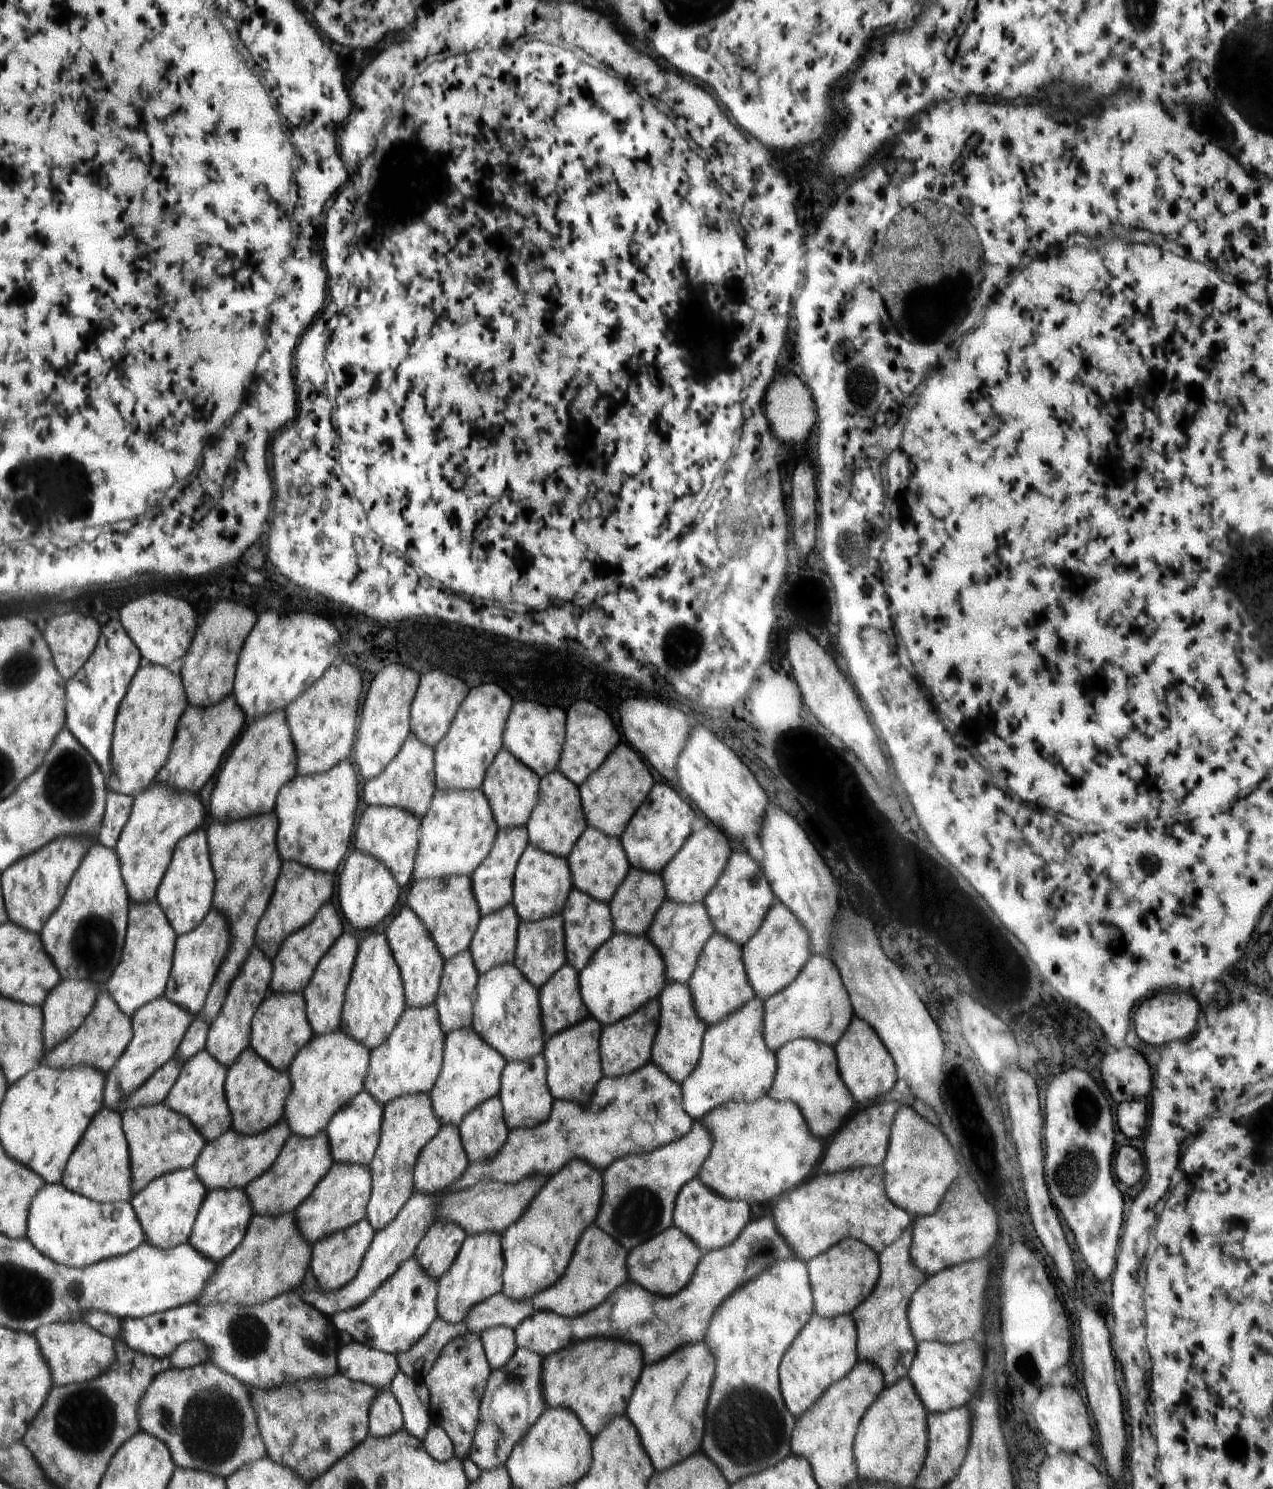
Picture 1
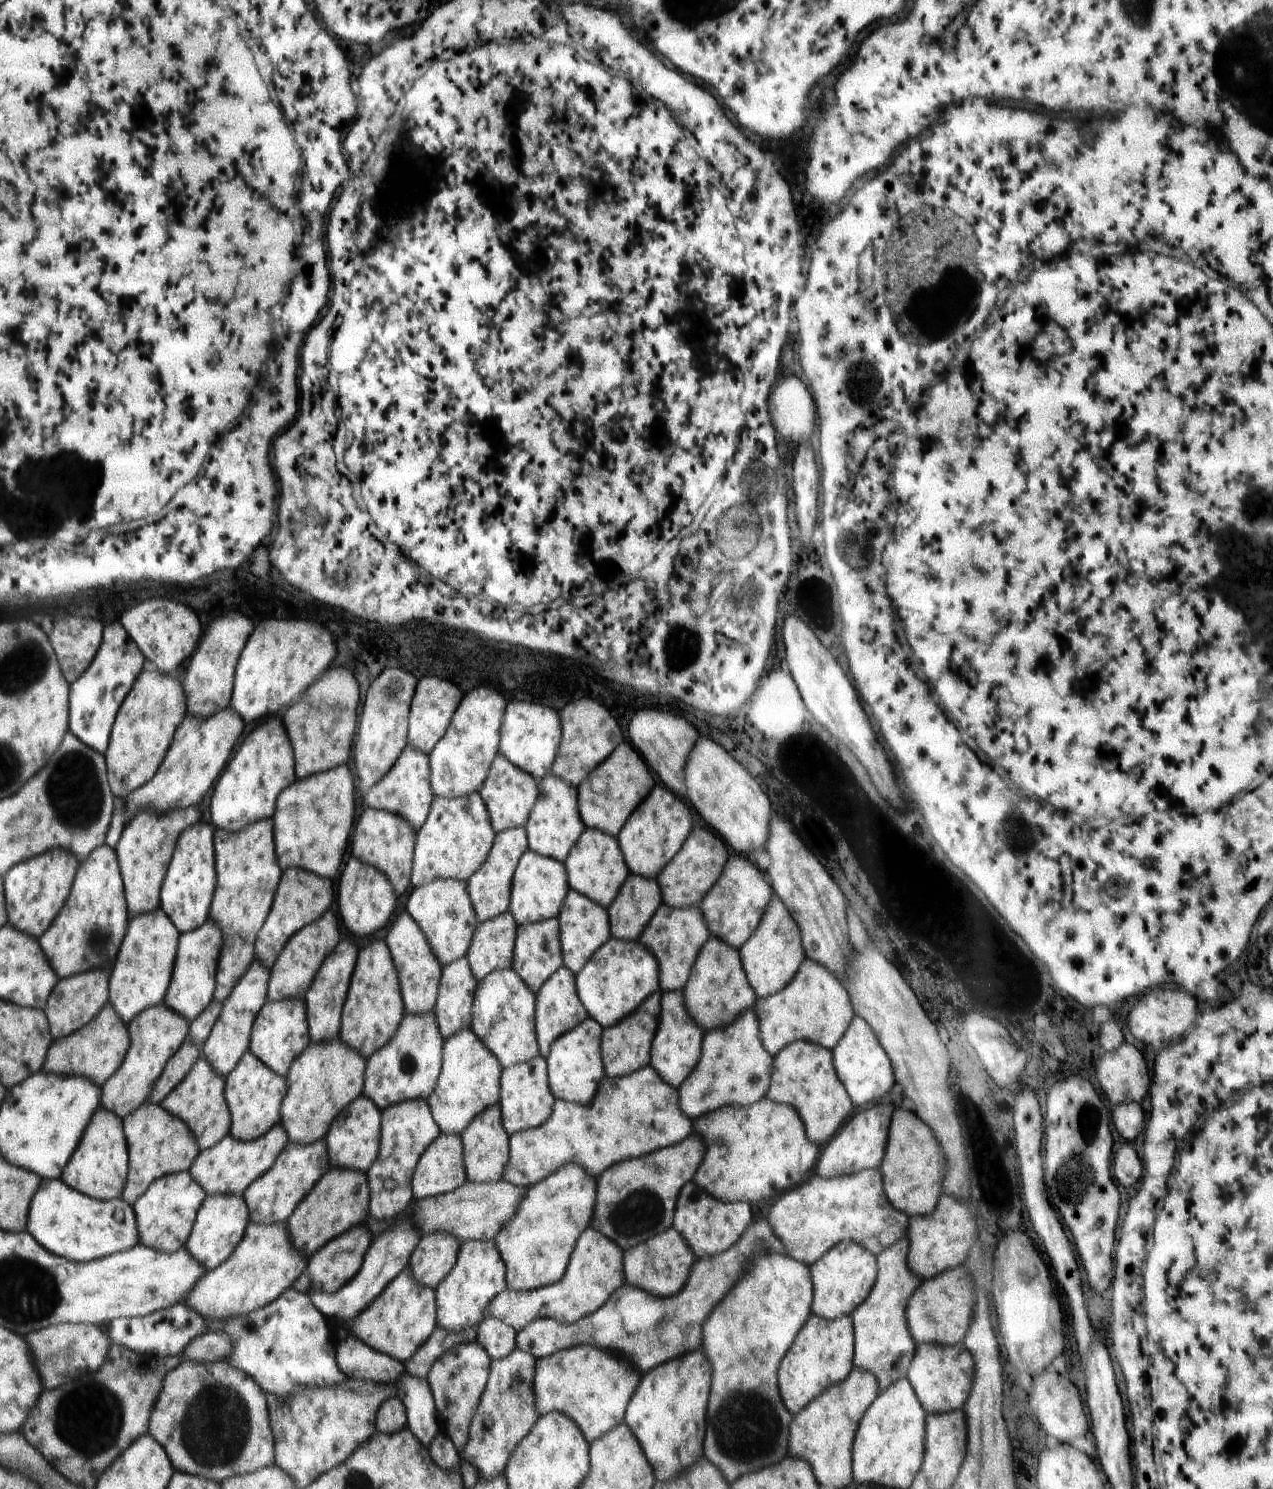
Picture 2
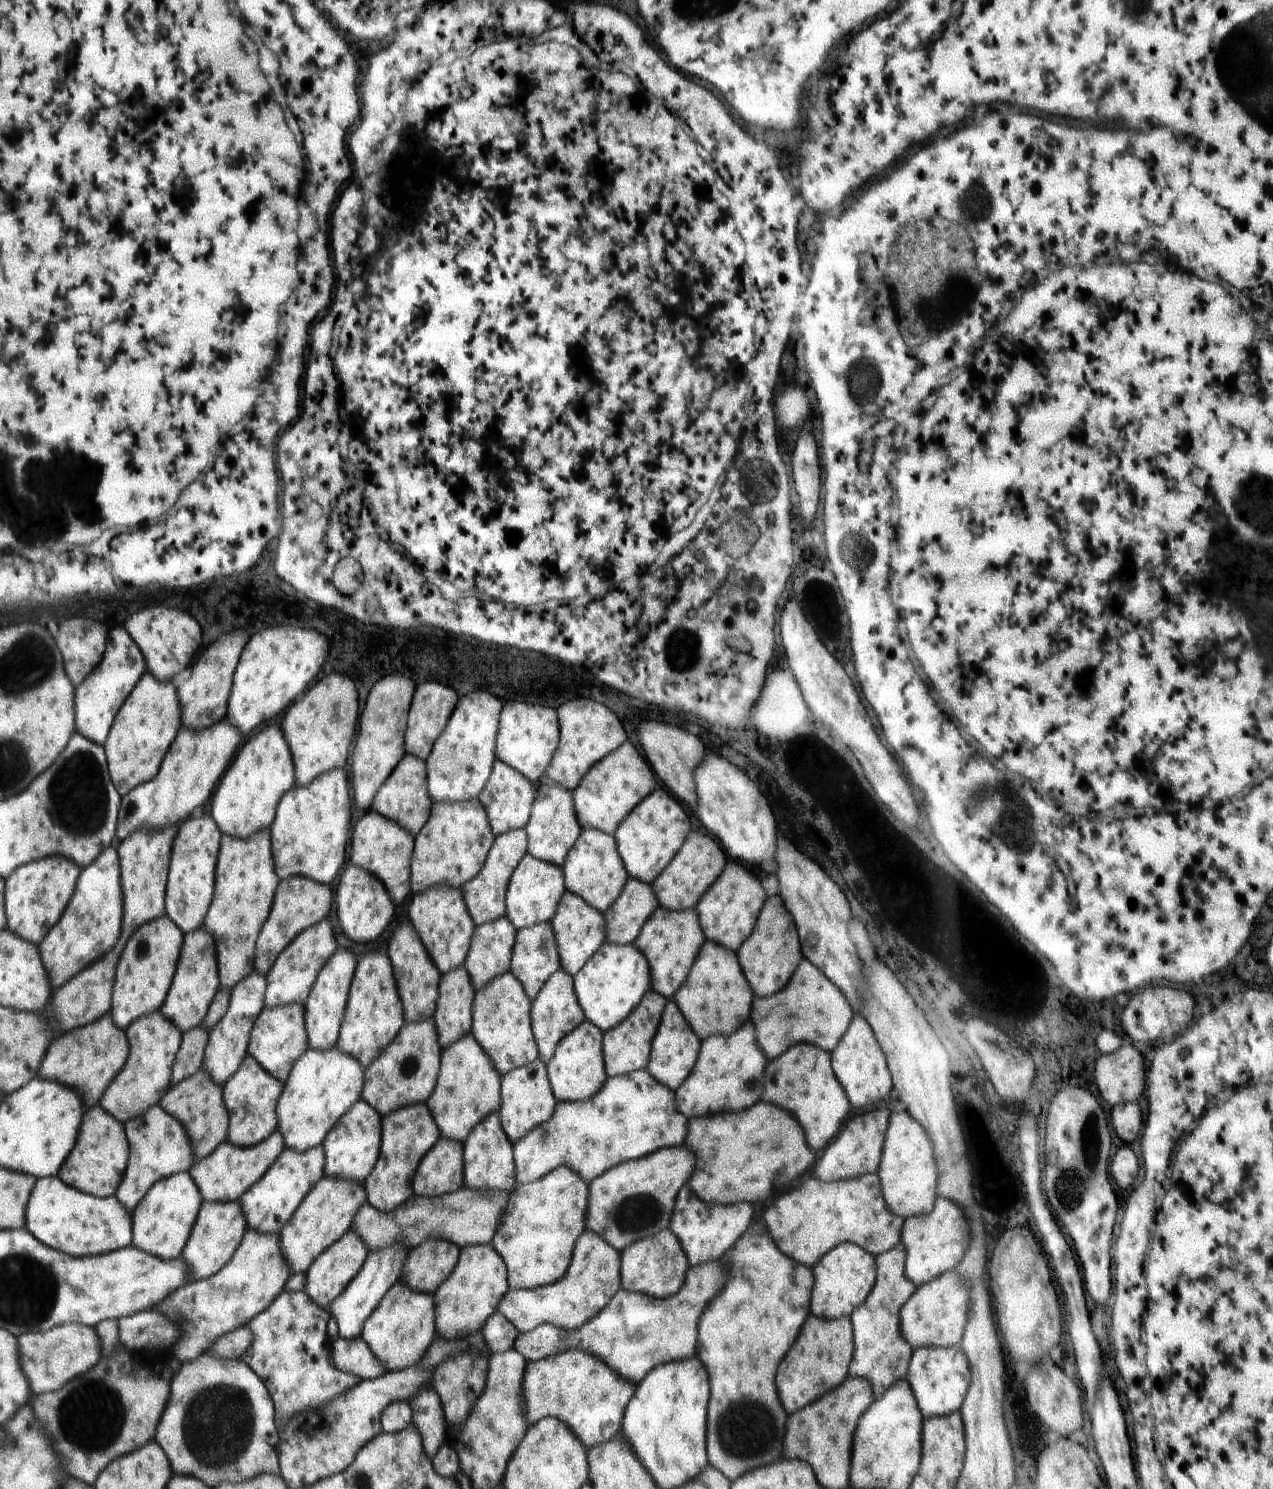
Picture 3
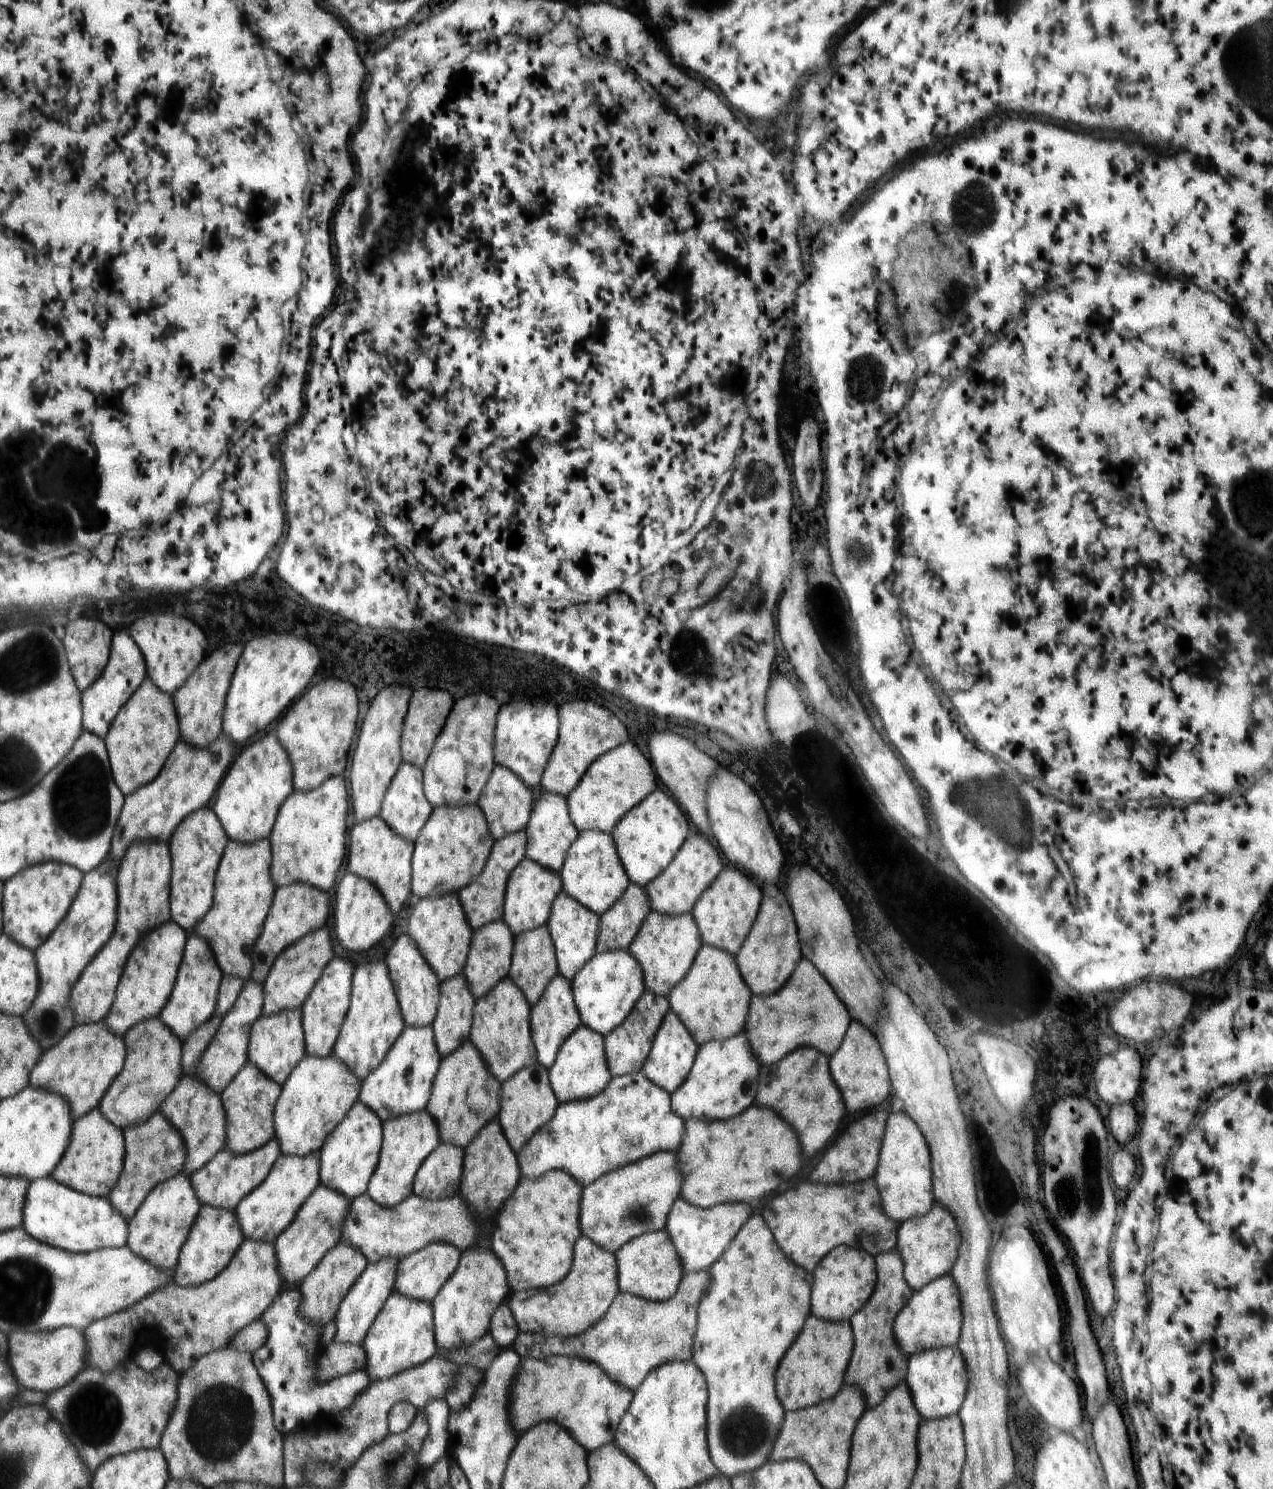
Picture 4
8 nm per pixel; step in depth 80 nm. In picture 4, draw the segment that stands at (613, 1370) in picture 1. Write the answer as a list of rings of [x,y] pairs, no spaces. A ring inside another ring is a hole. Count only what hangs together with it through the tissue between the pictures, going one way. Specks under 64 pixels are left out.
[[[550,1355],[546,1359],[538,1360],[523,1358],[519,1362],[510,1394],[511,1422],[517,1433],[522,1434],[538,1423],[555,1422],[573,1435],[584,1448],[597,1450],[613,1442],[616,1432],[620,1430],[620,1422],[624,1418],[634,1393],[613,1381],[596,1363],[578,1357],[564,1355]]]

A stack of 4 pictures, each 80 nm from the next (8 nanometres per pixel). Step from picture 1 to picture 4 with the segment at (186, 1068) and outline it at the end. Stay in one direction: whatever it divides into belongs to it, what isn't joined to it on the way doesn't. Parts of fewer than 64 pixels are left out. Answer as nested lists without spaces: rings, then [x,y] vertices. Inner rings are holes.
[[[183,1076],[174,1092],[161,1104],[160,1112],[181,1133],[186,1151],[182,1173],[189,1177],[193,1172],[200,1171],[205,1164],[208,1164],[228,1142],[228,1118],[225,1116],[221,1095],[215,1093],[196,1077]]]

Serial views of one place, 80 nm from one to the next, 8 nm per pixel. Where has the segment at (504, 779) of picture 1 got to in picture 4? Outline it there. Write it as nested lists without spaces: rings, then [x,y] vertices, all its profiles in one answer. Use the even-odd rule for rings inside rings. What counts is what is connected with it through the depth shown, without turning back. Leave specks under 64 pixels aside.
[[[498,764],[493,766],[488,782],[482,789],[476,803],[485,813],[485,819],[489,823],[490,832],[494,839],[500,840],[506,835],[520,832],[526,828],[526,824],[529,824],[528,818],[532,818],[530,812],[533,812],[533,808],[532,792],[528,790],[528,787],[525,781],[509,768]]]

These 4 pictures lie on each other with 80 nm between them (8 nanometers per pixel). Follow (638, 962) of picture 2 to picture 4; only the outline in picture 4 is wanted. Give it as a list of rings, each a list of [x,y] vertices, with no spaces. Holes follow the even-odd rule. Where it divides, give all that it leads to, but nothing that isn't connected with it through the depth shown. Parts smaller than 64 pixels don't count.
[[[629,950],[598,952],[598,956],[590,959],[590,964],[577,972],[572,987],[582,1022],[602,1036],[609,1035],[626,1020],[646,991],[641,965]]]

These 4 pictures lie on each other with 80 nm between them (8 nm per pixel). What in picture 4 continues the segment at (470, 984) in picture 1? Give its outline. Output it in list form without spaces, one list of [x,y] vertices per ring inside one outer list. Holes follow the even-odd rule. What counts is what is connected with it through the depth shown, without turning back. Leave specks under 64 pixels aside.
[[[462,973],[440,983],[440,1008],[432,1028],[438,1052],[445,1059],[471,1040],[476,998]]]

